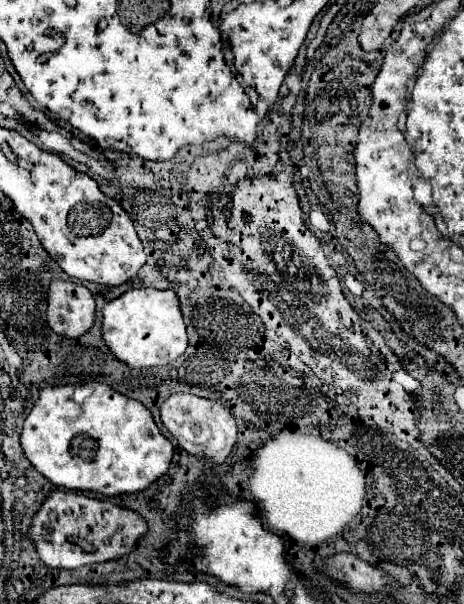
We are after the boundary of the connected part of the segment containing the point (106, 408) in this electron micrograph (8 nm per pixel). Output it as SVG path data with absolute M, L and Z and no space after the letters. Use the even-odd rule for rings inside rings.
M70 384L44 388L34 408L26 416L24 428L20 434L20 442L22 442L26 458L54 486L62 486L68 490L82 490L82 492L84 490L98 492L104 496L134 494L134 492L146 490L152 482L156 482L168 470L174 448L170 440L166 440L160 434L150 410L144 404L140 404L138 400L126 398L124 394L112 390L106 384L96 384L94 392L82 404L76 404L72 400L72 394L74 394L74 386Z

